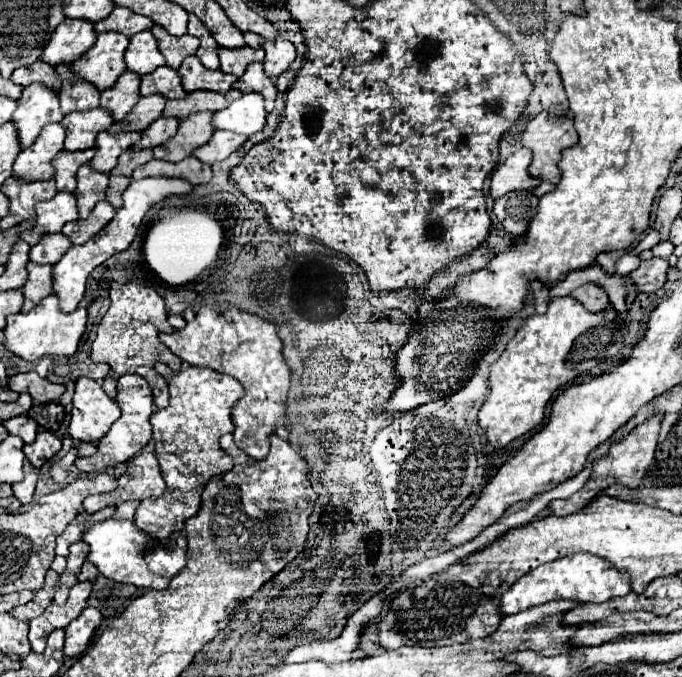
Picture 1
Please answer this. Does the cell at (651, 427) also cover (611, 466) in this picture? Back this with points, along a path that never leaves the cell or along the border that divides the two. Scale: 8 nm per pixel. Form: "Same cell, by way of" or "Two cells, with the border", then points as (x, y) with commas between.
Same cell, by way of (641, 455)

